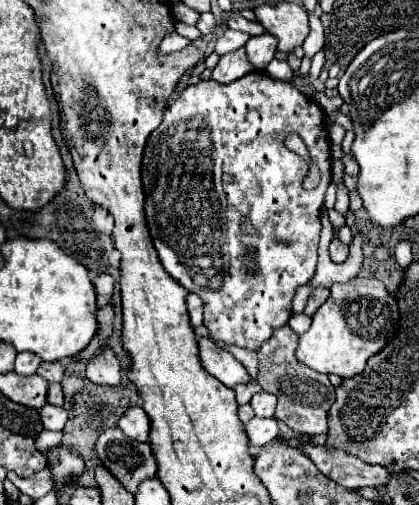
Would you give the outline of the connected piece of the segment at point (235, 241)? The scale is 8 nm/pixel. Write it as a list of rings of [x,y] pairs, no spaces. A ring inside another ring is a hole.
[[[255,70],[225,86],[215,80],[187,86],[179,98],[169,102],[163,122],[147,138],[141,180],[153,246],[165,272],[203,300],[203,324],[211,340],[257,352],[275,328],[285,326],[291,318],[291,300],[297,288],[313,280],[321,232],[319,212],[331,182],[329,136],[323,122],[323,110],[295,84],[281,84]],[[291,132],[303,138],[311,160],[321,172],[321,182],[313,192],[301,188],[309,162],[285,146],[285,138]],[[243,220],[249,220],[255,228],[253,236],[241,230]]]

